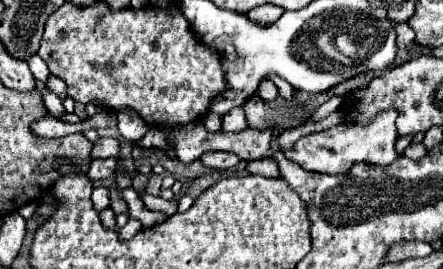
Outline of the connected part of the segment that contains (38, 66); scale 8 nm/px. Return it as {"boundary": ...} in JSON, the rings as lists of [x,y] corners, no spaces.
{"boundary":[[[33,53],[31,57],[29,57],[29,67],[31,67],[31,73],[33,73],[33,77],[37,77],[37,79],[41,79],[41,81],[45,81],[47,79],[47,75],[49,75],[49,69],[47,69],[47,63],[37,55],[37,53]]]}

